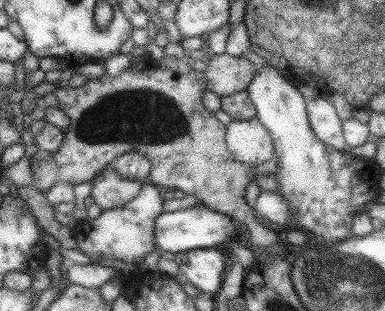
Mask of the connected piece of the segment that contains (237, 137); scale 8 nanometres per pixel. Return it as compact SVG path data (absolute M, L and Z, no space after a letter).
M256 117L231 120L226 125L224 138L227 149L238 162L256 166L275 155L271 136Z

